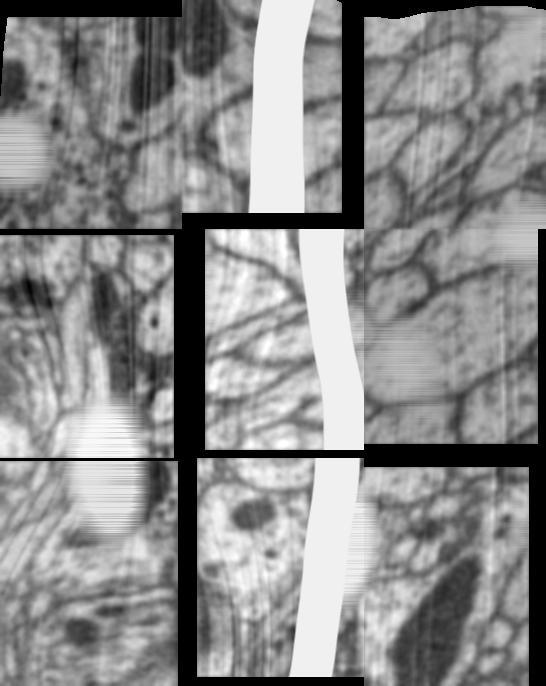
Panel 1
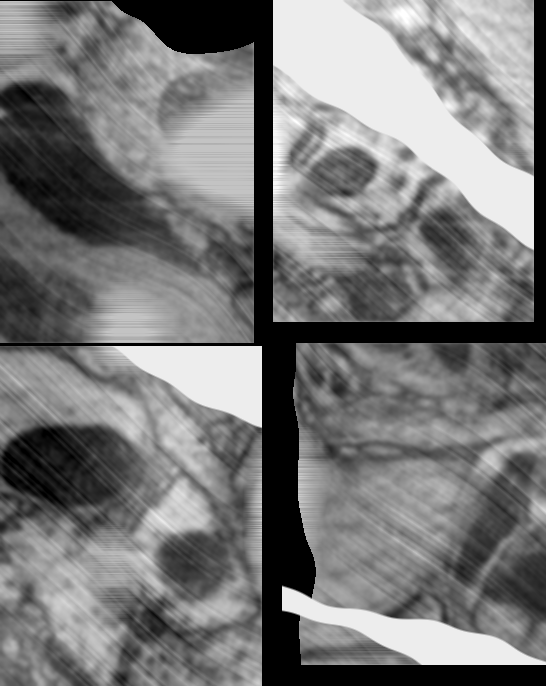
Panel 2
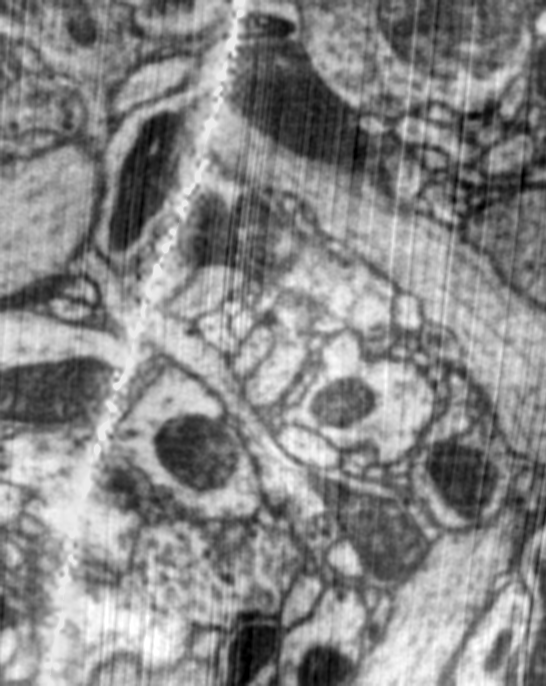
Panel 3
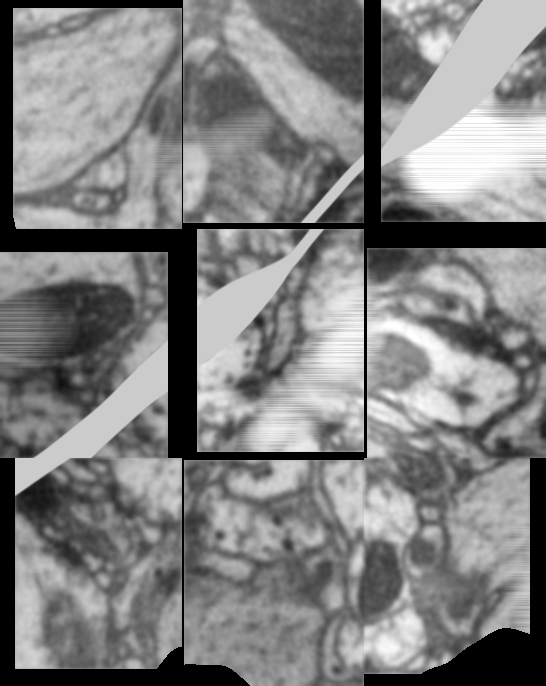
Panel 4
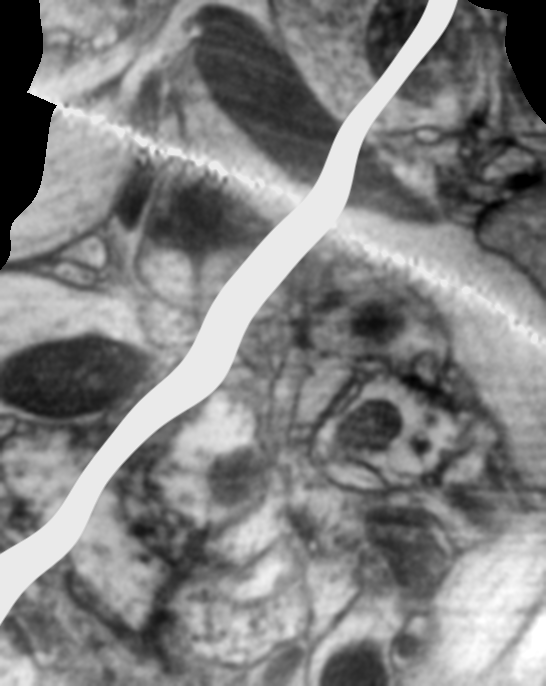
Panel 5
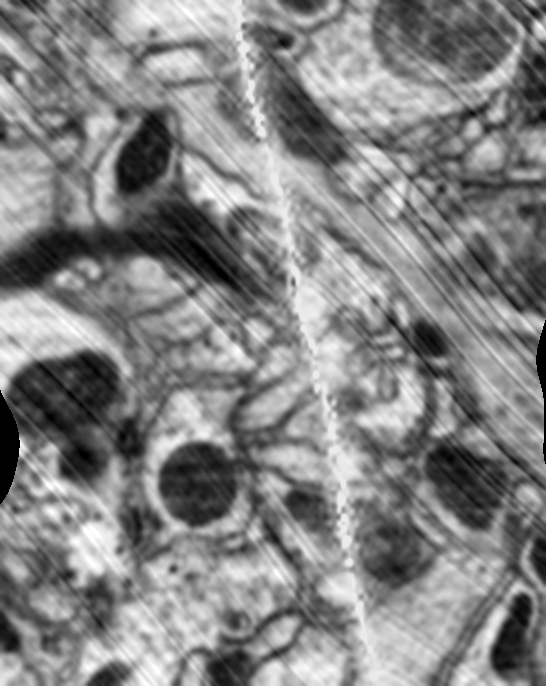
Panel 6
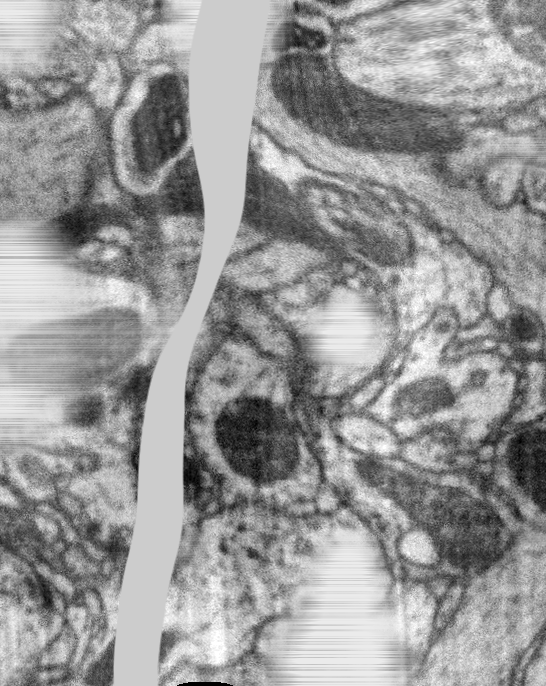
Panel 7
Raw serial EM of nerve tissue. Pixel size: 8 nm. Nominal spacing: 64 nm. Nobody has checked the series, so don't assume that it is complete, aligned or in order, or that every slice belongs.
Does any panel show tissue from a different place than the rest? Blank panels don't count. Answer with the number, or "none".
1

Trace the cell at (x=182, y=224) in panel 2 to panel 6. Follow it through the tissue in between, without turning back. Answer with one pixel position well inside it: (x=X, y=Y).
(x=390, y=203)

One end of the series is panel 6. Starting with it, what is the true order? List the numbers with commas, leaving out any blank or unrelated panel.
6, 7, 3, 2, 5, 4

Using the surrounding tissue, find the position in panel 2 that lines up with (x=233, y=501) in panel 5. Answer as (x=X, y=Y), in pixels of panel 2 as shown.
(x=187, y=577)

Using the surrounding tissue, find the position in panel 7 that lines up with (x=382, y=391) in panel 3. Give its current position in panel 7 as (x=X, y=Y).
(x=466, y=381)

